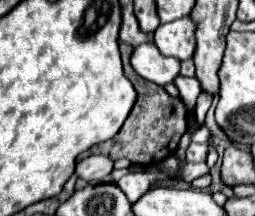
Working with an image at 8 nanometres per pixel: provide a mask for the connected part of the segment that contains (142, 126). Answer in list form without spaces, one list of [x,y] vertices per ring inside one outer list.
[[[120,44],[120,52],[122,52],[122,64],[124,64],[124,74],[128,76],[128,80],[134,84],[136,92],[138,92],[138,100],[130,112],[130,116],[126,118],[124,126],[120,128],[120,132],[108,140],[102,142],[94,148],[88,150],[88,154],[104,154],[112,160],[118,158],[128,158],[132,164],[140,164],[140,166],[150,166],[150,164],[158,164],[166,158],[170,158],[176,152],[178,140],[180,136],[186,132],[188,128],[188,110],[184,106],[182,100],[172,98],[162,86],[152,84],[148,80],[144,80],[142,76],[138,76],[132,66],[130,66],[130,54],[132,48],[128,44]]]

